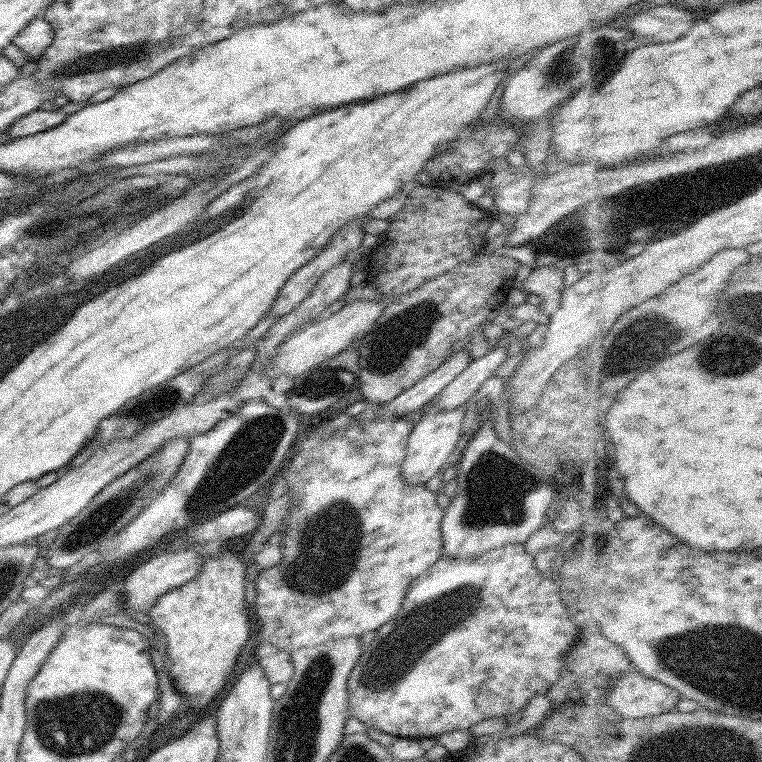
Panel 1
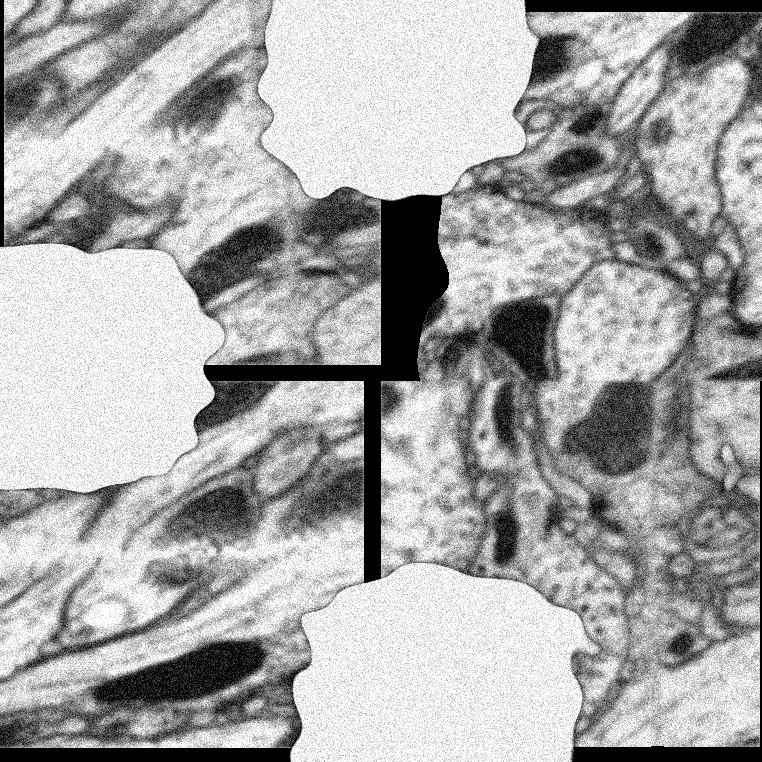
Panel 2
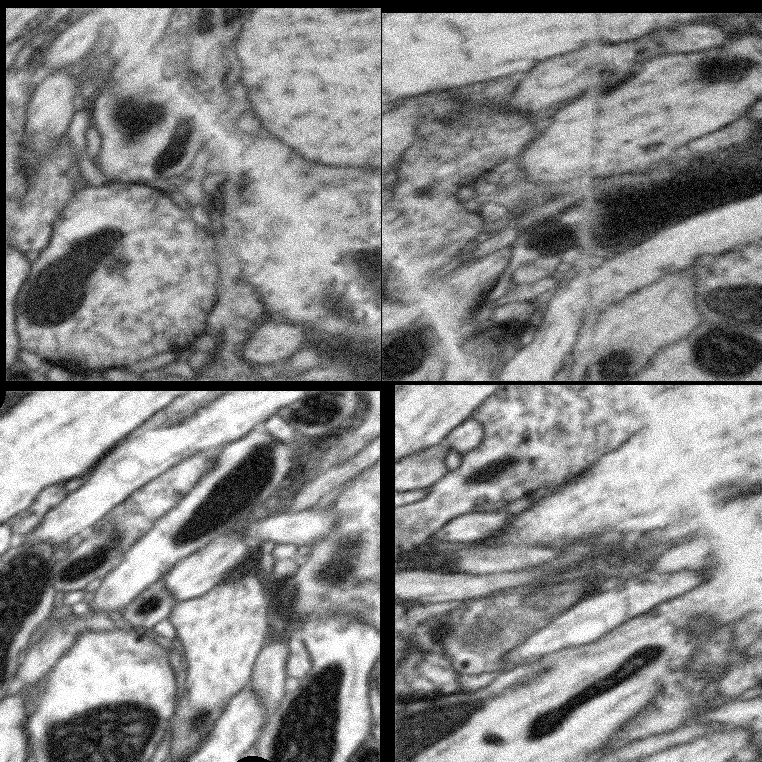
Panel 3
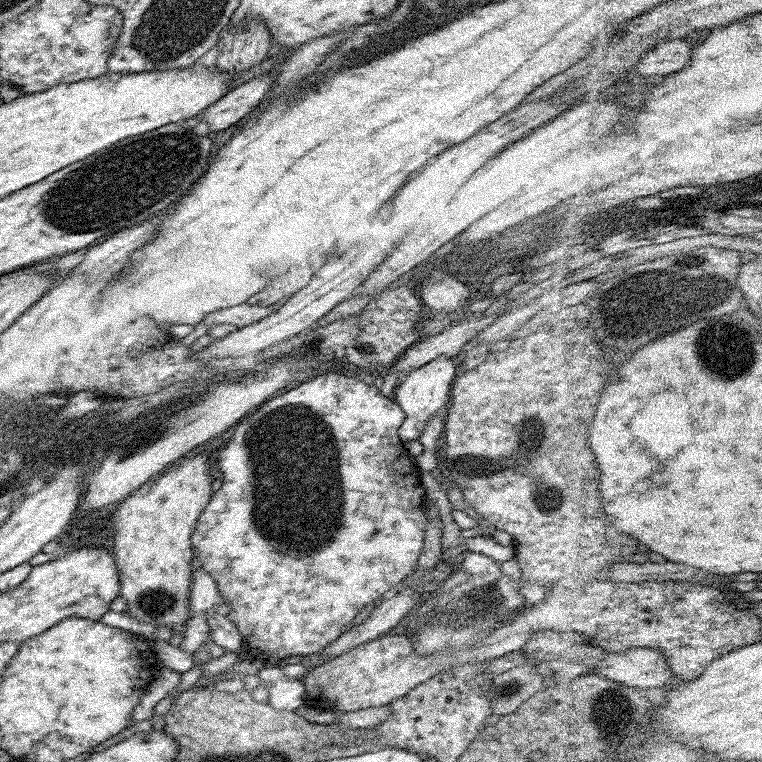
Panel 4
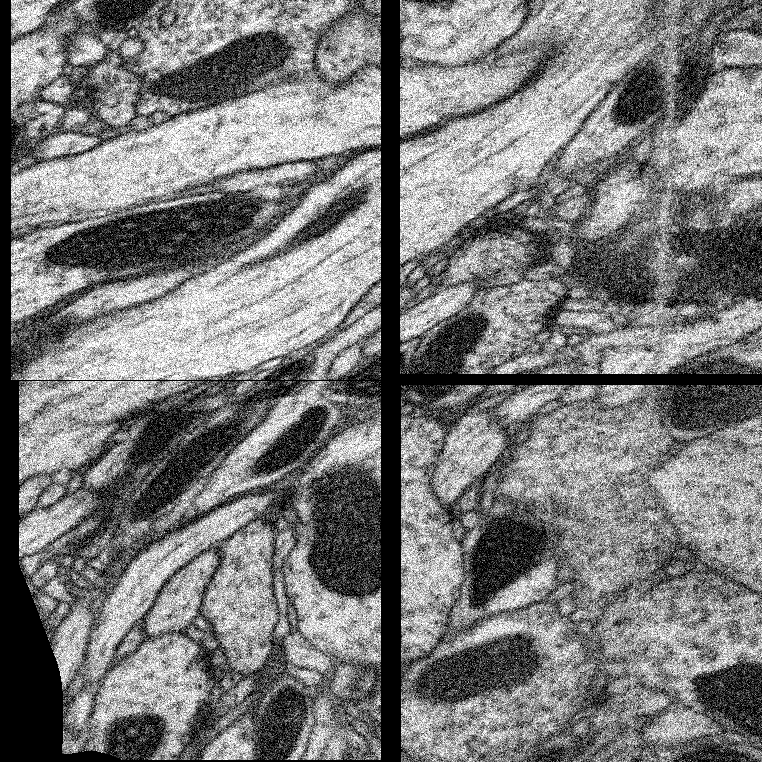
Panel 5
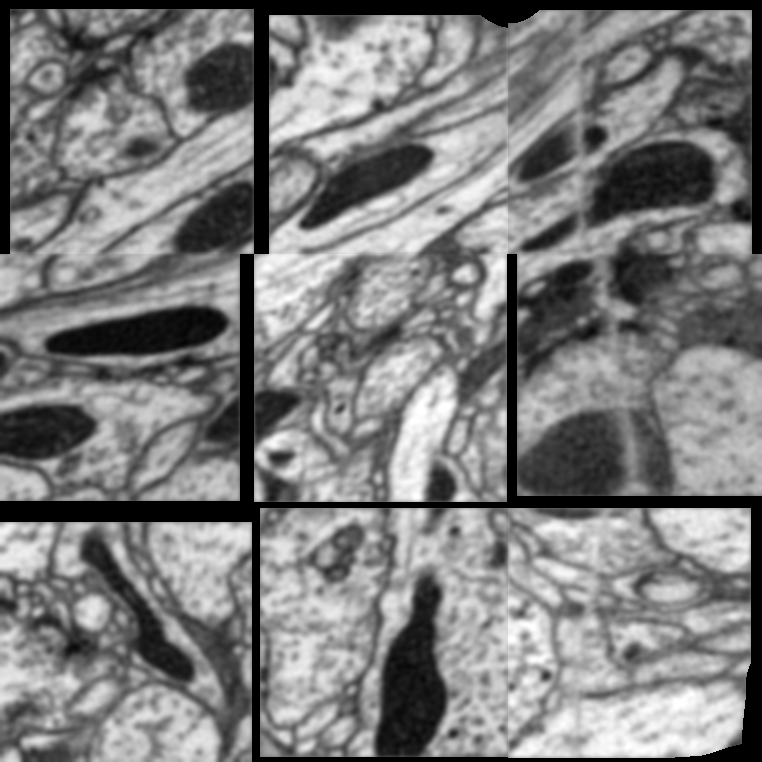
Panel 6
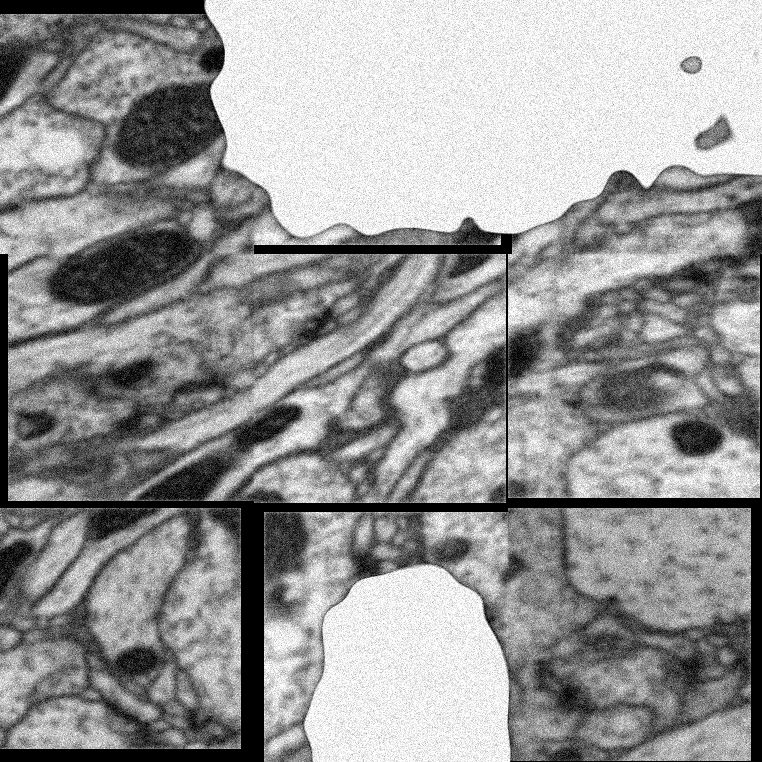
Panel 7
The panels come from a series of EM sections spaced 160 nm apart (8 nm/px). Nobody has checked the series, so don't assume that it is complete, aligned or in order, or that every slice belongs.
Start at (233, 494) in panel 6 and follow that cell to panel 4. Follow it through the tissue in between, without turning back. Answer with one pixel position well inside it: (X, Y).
(152, 528)

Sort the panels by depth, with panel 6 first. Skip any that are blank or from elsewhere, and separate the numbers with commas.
6, 2, 7, 4, 5, 1, 3

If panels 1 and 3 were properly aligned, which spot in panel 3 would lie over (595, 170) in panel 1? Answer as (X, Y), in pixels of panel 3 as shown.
(591, 177)

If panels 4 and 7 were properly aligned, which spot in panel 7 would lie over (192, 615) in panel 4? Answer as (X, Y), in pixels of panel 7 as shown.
(164, 681)

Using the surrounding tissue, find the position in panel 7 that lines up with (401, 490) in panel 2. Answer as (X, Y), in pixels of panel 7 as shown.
(284, 598)

